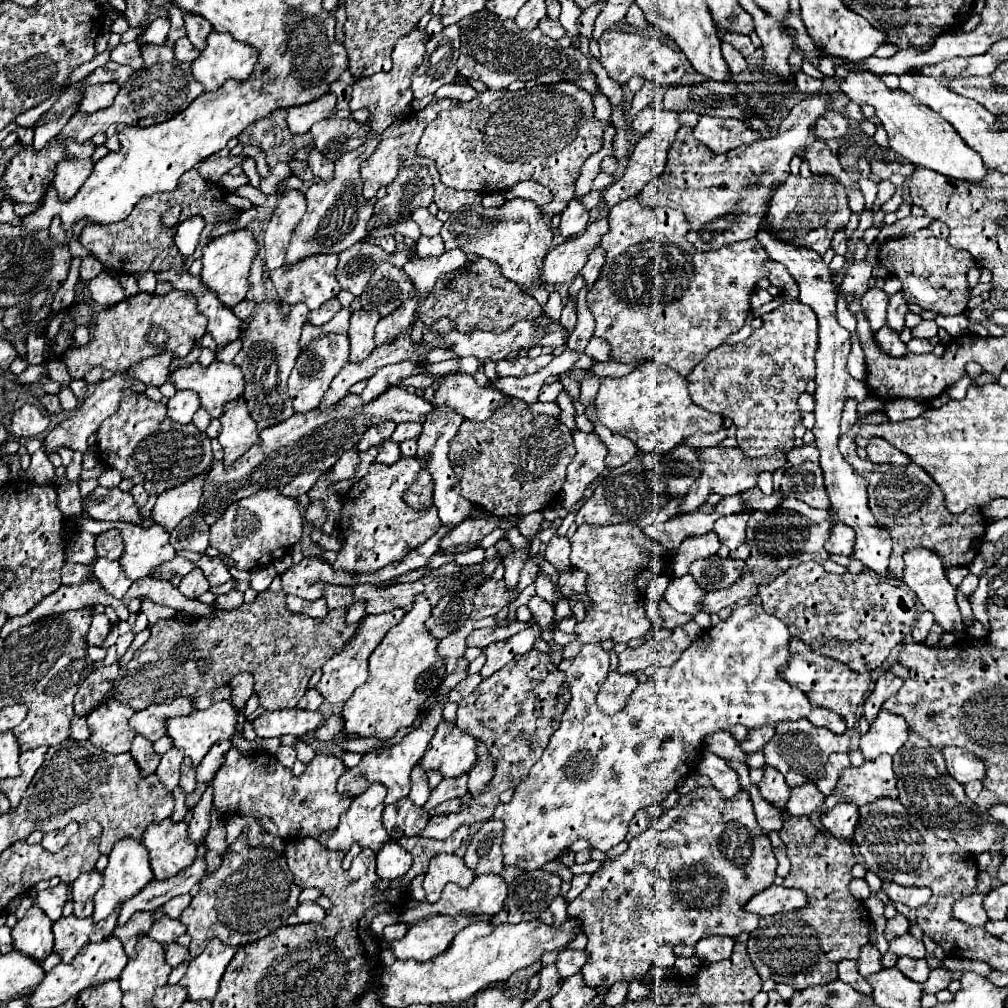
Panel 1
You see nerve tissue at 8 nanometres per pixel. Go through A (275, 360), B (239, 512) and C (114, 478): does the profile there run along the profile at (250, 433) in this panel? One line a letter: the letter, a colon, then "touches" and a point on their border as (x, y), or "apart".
A: touches (249, 413)
B: apart
C: apart

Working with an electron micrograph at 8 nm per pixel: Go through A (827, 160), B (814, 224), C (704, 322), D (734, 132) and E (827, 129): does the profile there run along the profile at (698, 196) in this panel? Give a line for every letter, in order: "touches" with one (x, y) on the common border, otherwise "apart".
A: touches (807, 145)
B: touches (772, 194)
C: touches (691, 227)
D: touches (725, 151)
E: touches (814, 122)

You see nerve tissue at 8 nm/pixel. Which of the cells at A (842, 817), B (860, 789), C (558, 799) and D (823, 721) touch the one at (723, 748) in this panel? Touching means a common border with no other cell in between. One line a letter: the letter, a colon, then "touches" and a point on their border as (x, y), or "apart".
A: apart
B: apart
C: touches (712, 733)
D: apart

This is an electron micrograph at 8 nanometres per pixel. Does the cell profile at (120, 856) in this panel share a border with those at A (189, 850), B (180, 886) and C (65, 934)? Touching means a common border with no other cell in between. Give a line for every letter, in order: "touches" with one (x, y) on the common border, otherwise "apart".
A: touches (149, 858)
B: touches (136, 894)
C: touches (101, 919)

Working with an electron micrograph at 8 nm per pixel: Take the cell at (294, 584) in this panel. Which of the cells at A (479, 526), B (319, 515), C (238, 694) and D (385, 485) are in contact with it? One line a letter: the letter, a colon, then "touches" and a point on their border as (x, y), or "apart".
A: touches (442, 536)
B: apart
C: apart
D: touches (390, 562)

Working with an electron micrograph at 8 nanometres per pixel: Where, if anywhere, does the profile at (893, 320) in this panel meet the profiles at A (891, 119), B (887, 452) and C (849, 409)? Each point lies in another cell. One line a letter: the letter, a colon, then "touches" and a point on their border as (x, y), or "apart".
A: apart
B: apart
C: apart

